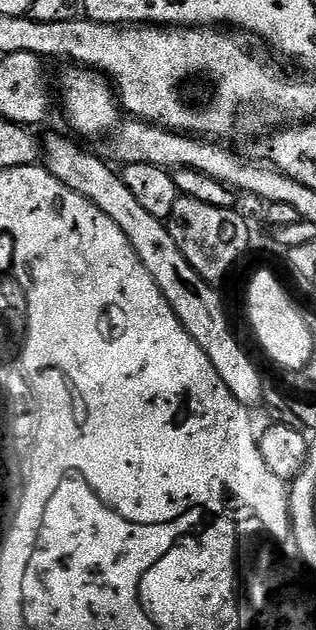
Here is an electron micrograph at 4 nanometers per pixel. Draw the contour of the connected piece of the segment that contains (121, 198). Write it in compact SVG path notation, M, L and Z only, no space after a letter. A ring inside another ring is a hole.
M50 136L44 140L45 168L57 180L64 182L64 186L88 198L88 202L92 202L104 214L108 214L108 218L112 218L112 222L116 222L116 226L124 230L144 270L152 274L156 286L160 286L168 306L172 306L184 330L188 330L188 334L200 345L204 354L208 354L212 366L216 366L216 374L224 378L224 386L228 386L228 390L232 390L232 394L242 404L261 405L264 395L262 376L258 373L257 366L250 361L249 354L238 345L238 340L230 329L230 320L226 317L226 308L222 305L219 289L204 278L200 278L196 270L192 270L192 262L188 262L188 258L180 254L180 246L176 246L176 241L172 239L167 221L152 218L152 214L148 214L148 210L144 210L144 206L136 202L132 190L124 186L121 175L105 159L103 160L90 152L85 152L74 141L62 136Z

